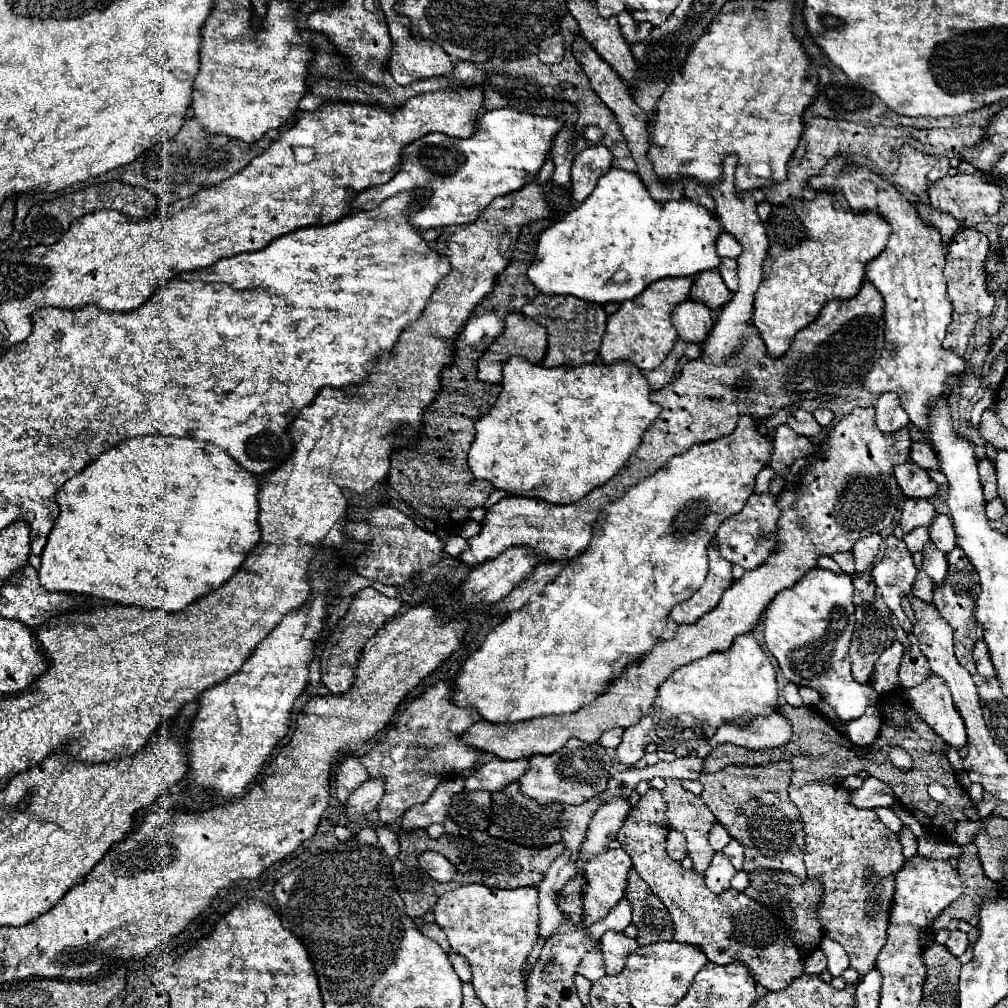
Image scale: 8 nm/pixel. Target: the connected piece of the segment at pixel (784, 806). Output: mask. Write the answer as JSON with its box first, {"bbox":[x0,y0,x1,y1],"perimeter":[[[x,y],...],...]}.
{"bbox":[699,760,807,882],"perimeter":[[[779,760],[765,766],[727,766],[715,774],[699,776],[705,806],[721,824],[725,824],[729,834],[745,846],[743,870],[747,874],[753,874],[755,870],[783,870],[795,874],[795,878],[801,878],[803,882],[807,880],[803,862],[803,820],[787,794],[791,774],[791,764]]]}

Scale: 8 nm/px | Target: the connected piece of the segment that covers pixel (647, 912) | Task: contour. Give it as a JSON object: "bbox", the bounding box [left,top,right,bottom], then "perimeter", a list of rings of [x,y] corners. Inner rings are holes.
{"bbox":[625,868,673,946],"perimeter":[[[631,868],[627,874],[625,898],[633,906],[633,924],[637,926],[639,946],[657,944],[673,938],[673,920],[663,902]]]}

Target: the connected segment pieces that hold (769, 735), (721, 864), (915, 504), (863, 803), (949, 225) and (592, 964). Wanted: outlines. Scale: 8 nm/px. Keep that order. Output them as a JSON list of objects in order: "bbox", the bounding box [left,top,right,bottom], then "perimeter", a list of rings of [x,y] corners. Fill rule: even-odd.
[{"bbox":[697,712,791,758],"perimeter":[[[777,712],[767,718],[759,716],[745,728],[723,724],[715,732],[715,736],[697,750],[697,756],[705,758],[709,754],[709,750],[713,750],[713,746],[717,746],[721,742],[743,746],[747,750],[767,750],[767,748],[785,744],[789,738],[791,738],[791,724],[787,722],[787,718],[783,718],[783,714]]]},{"bbox":[705,852,737,894],"perimeter":[[[715,852],[709,868],[705,870],[705,882],[707,888],[713,890],[713,894],[723,894],[723,890],[731,888],[731,878],[737,874],[733,864],[725,858],[723,852]]]},{"bbox":[899,498,937,532],"perimeter":[[[909,498],[903,506],[901,512],[901,522],[899,526],[903,528],[903,532],[911,532],[917,526],[929,526],[935,520],[937,512],[933,508],[933,504],[929,504],[927,500],[913,500]]]},{"bbox":[851,776,897,808],"perimeter":[[[869,776],[859,790],[851,792],[851,804],[859,808],[877,808],[877,806],[895,806],[897,798],[893,790],[881,780]]]},{"bbox":[917,202,959,244],"perimeter":[[[919,202],[917,210],[919,210],[919,216],[927,222],[927,226],[933,226],[941,232],[943,244],[949,244],[955,238],[955,232],[959,232],[959,222],[955,218],[951,218],[949,214],[941,214],[923,202]]]},{"bbox":[577,950,605,982],"perimeter":[[[601,950],[589,952],[589,954],[581,960],[581,964],[579,964],[579,968],[577,968],[577,974],[589,978],[591,982],[597,982],[599,978],[603,978],[603,976],[605,976],[605,966],[603,966],[603,958],[601,958]]]}]

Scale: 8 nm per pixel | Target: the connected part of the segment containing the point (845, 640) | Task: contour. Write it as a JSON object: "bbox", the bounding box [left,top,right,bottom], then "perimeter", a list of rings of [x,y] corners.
{"bbox":[765,568,879,728],"perimeter":[[[813,568],[809,570],[793,588],[779,592],[765,610],[765,644],[769,652],[777,658],[785,678],[797,686],[815,688],[821,698],[835,710],[839,724],[845,728],[851,720],[863,716],[867,706],[879,702],[879,694],[869,684],[859,684],[851,676],[849,666],[849,642],[855,626],[855,604],[853,604],[853,582],[847,574],[835,574],[829,570]]]}

